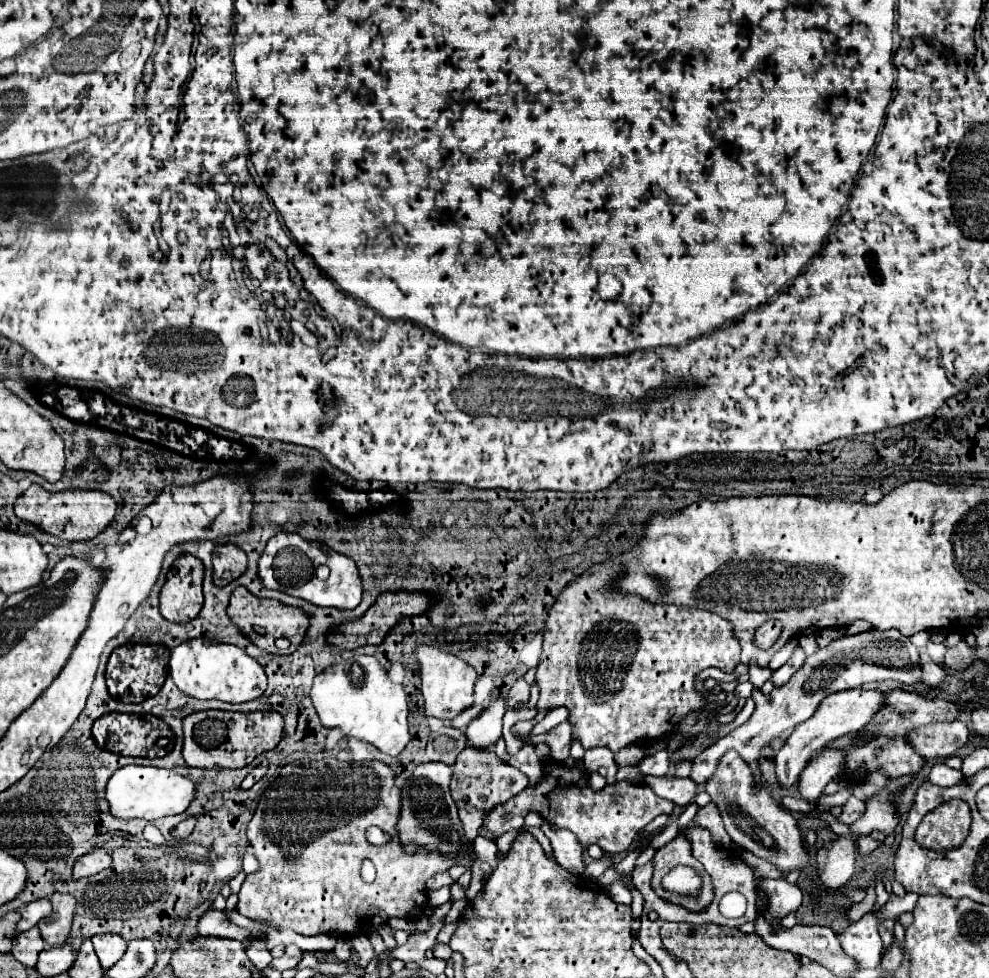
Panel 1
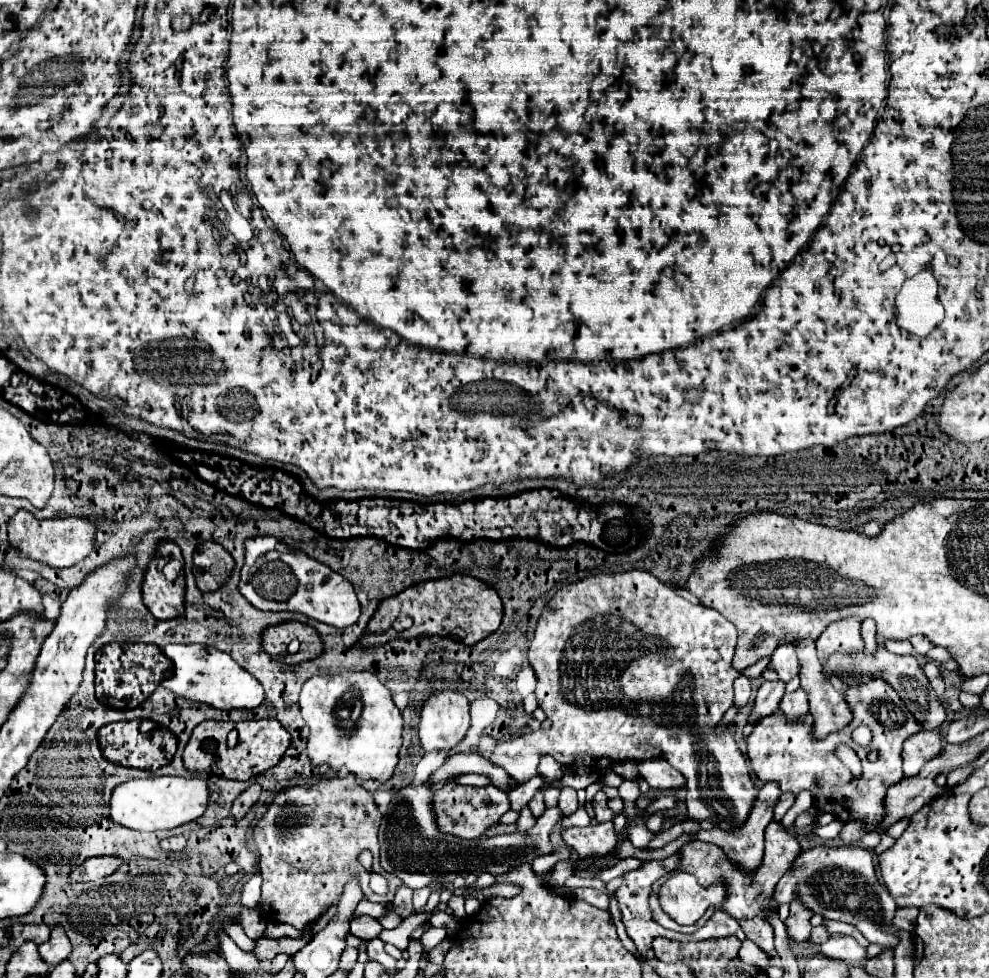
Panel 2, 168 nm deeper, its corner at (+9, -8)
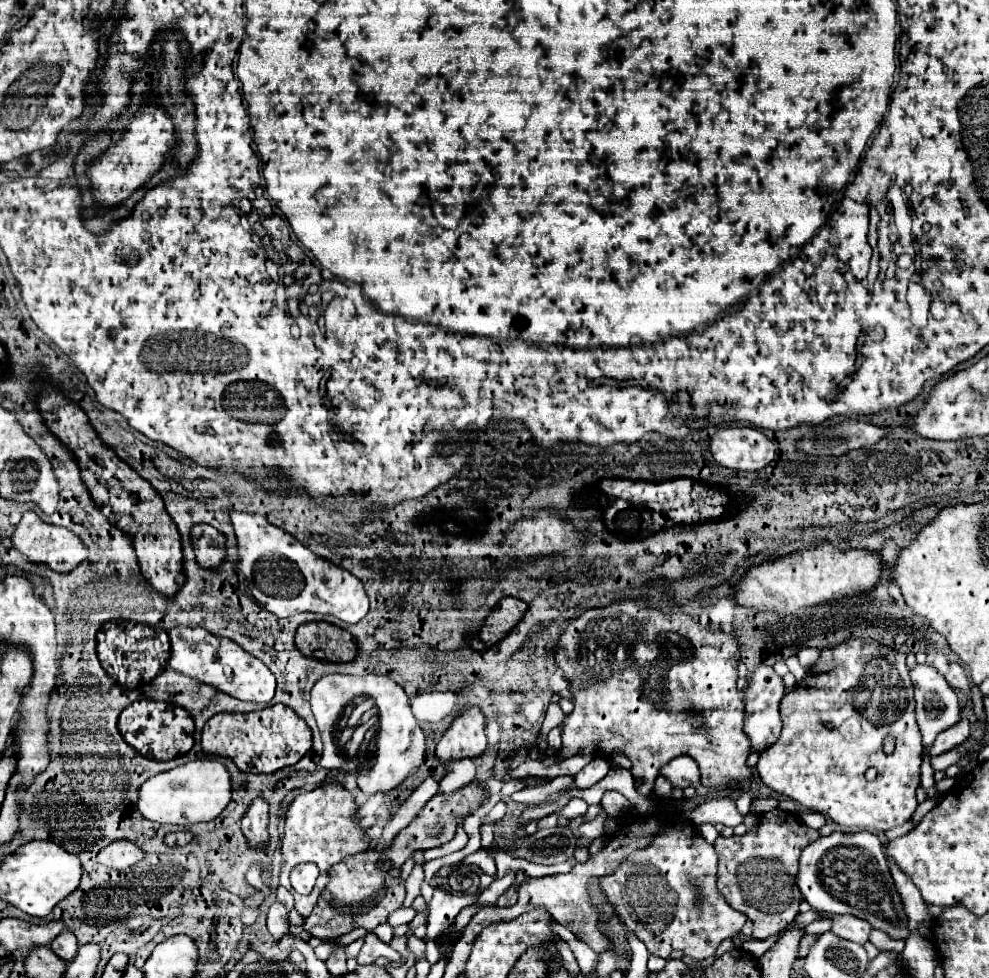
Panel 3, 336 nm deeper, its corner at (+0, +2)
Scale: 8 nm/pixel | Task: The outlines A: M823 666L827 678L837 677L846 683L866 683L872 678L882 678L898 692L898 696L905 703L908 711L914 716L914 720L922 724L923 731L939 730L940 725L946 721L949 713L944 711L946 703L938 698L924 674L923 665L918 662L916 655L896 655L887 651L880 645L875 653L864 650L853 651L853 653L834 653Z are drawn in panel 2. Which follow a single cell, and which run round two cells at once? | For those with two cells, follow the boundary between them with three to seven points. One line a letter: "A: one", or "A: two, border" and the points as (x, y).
A: one

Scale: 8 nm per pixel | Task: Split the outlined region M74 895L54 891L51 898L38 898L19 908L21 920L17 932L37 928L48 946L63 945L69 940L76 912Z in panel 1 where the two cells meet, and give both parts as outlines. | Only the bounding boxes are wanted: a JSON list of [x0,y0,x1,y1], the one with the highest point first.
[[37,891,76,946],[16,898,52,932]]

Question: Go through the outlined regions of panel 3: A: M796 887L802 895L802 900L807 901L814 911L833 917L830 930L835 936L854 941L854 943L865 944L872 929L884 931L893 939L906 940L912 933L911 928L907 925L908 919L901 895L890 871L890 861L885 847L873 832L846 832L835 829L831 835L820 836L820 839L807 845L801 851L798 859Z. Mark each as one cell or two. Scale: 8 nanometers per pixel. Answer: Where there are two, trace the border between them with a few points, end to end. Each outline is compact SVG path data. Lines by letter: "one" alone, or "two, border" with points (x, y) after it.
A: two, border (833, 917), (836, 914), (852, 914), (864, 919), (872, 928)

